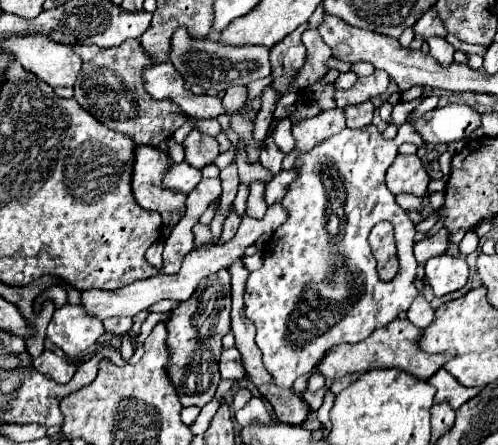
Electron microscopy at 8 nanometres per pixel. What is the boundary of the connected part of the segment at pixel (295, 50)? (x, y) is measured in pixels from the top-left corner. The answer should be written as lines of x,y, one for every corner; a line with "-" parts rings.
308,24
298,26
292,34
288,34
282,42
272,46
270,62
272,62
272,86
284,94
288,88
288,82
292,82
294,72
304,64
304,44
302,44
302,32
308,30

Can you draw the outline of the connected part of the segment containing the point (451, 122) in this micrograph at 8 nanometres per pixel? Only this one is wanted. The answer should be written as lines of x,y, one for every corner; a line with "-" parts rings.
446,104
422,114
416,120
416,130
420,130
424,142
450,144
468,138
474,130
482,126
482,114
478,114
468,104

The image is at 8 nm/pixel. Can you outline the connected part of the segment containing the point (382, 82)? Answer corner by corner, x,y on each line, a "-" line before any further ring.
376,70
372,76
360,78
354,88
336,90
336,106
344,108
346,104
360,104
364,100
384,96
390,82
392,82
392,78
388,74
384,74
384,70

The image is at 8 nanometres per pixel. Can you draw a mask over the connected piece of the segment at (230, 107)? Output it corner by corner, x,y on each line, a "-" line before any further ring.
230,86
226,90
226,96
222,98
226,114
234,114
236,110
240,110
240,106
244,106
244,102
246,102
246,86

